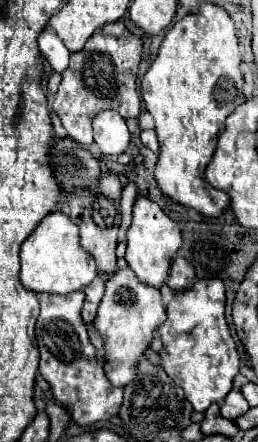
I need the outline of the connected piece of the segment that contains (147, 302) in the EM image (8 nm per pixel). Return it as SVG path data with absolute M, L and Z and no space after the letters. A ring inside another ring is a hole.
M129 267L119 269L115 277L107 281L93 327L101 333L105 343L105 375L111 385L127 387L135 381L139 361L145 359L145 353L153 341L153 333L165 323L165 317L165 303L159 289L143 285Z

